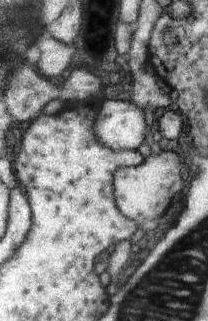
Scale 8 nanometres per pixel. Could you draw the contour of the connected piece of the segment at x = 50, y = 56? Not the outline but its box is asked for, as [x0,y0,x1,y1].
[36,31,76,75]

